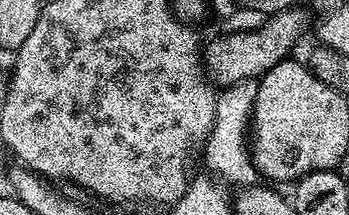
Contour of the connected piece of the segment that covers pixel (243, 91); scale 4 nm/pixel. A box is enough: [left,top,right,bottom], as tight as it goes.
[203,80,259,186]

